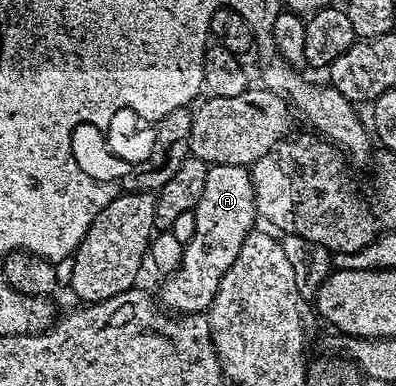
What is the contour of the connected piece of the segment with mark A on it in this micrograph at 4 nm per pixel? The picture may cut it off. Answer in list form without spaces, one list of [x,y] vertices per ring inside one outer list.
[[[211,165],[205,177],[205,193],[194,209],[196,228],[193,237],[183,244],[179,268],[166,276],[161,303],[171,313],[203,313],[210,308],[221,285],[221,277],[237,261],[245,237],[256,226],[255,194],[248,168],[237,165]]]

